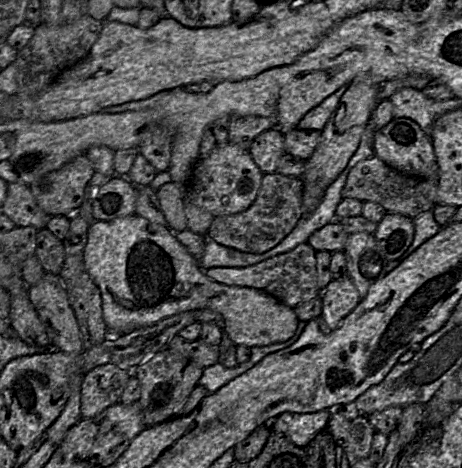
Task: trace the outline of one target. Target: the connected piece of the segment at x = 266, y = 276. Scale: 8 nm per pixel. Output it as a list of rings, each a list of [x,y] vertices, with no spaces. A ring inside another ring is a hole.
[[[305,242],[289,252],[278,254],[251,266],[214,267],[203,272],[207,277],[221,284],[259,289],[283,304],[295,308],[302,302],[320,297],[322,292],[318,285],[315,254],[316,251]]]

